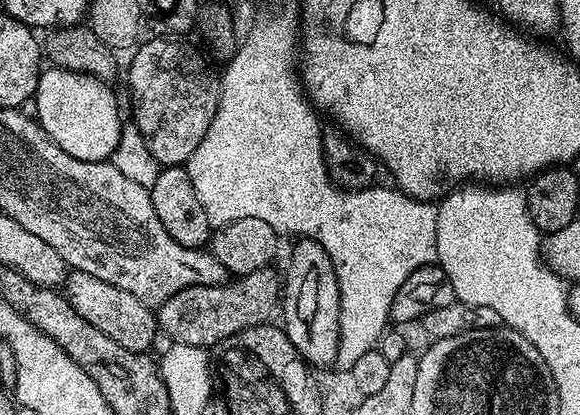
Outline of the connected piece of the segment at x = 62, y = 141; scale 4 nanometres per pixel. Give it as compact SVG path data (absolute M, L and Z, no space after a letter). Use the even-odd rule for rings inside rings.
M54 66L44 69L38 80L34 99L35 119L55 145L85 162L106 163L120 142L123 120L111 86L103 80Z

